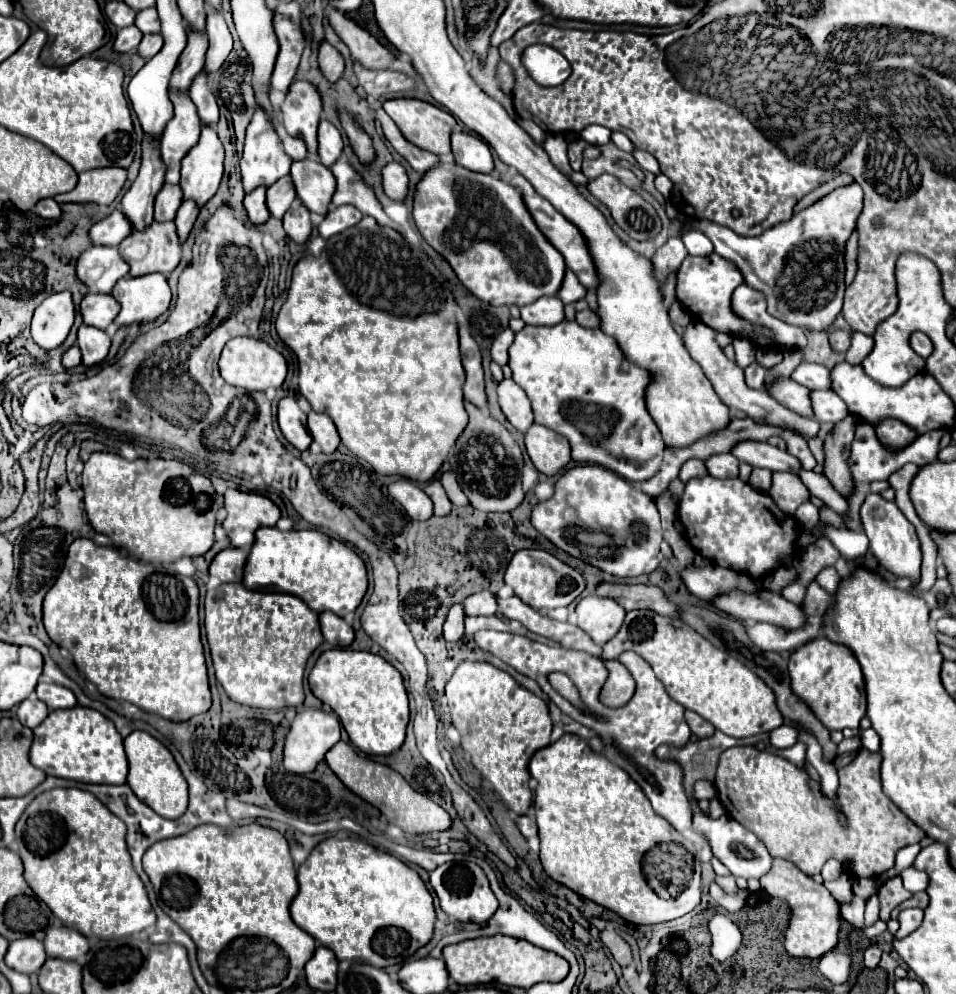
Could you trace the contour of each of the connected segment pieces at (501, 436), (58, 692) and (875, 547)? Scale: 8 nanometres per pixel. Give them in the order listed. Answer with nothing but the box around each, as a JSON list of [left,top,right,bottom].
[[452,402,524,512],[36,682,76,710],[862,494,922,584]]

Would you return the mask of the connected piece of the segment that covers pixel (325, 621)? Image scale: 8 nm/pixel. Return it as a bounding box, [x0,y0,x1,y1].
[320,612,354,648]

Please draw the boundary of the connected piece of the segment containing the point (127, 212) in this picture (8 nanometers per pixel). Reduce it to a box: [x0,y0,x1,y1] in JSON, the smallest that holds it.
[120,136,164,232]

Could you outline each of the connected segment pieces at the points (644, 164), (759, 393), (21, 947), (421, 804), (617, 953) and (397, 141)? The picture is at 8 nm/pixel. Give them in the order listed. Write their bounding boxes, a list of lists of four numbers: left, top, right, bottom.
[[634,150,660,175],[684,320,820,438],[6,936,46,974],[326,742,452,834],[600,930,632,966],[376,108,440,174]]

